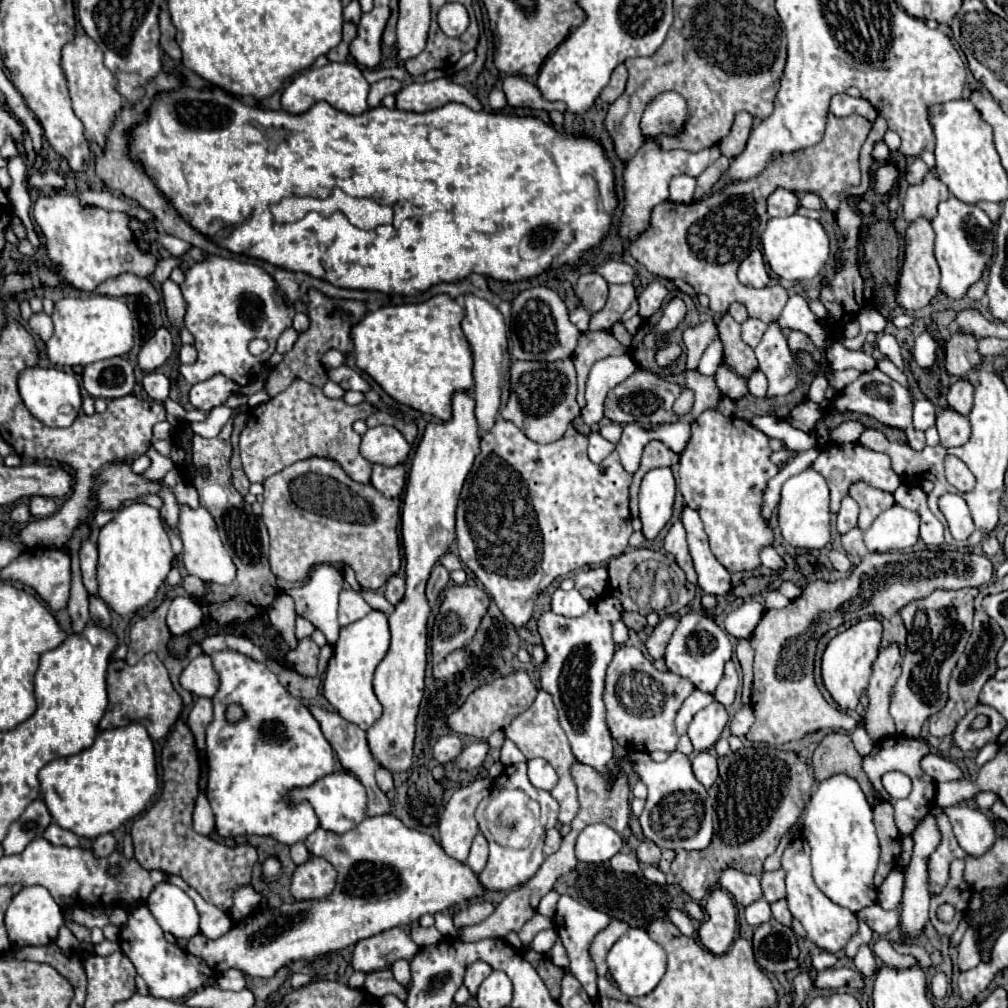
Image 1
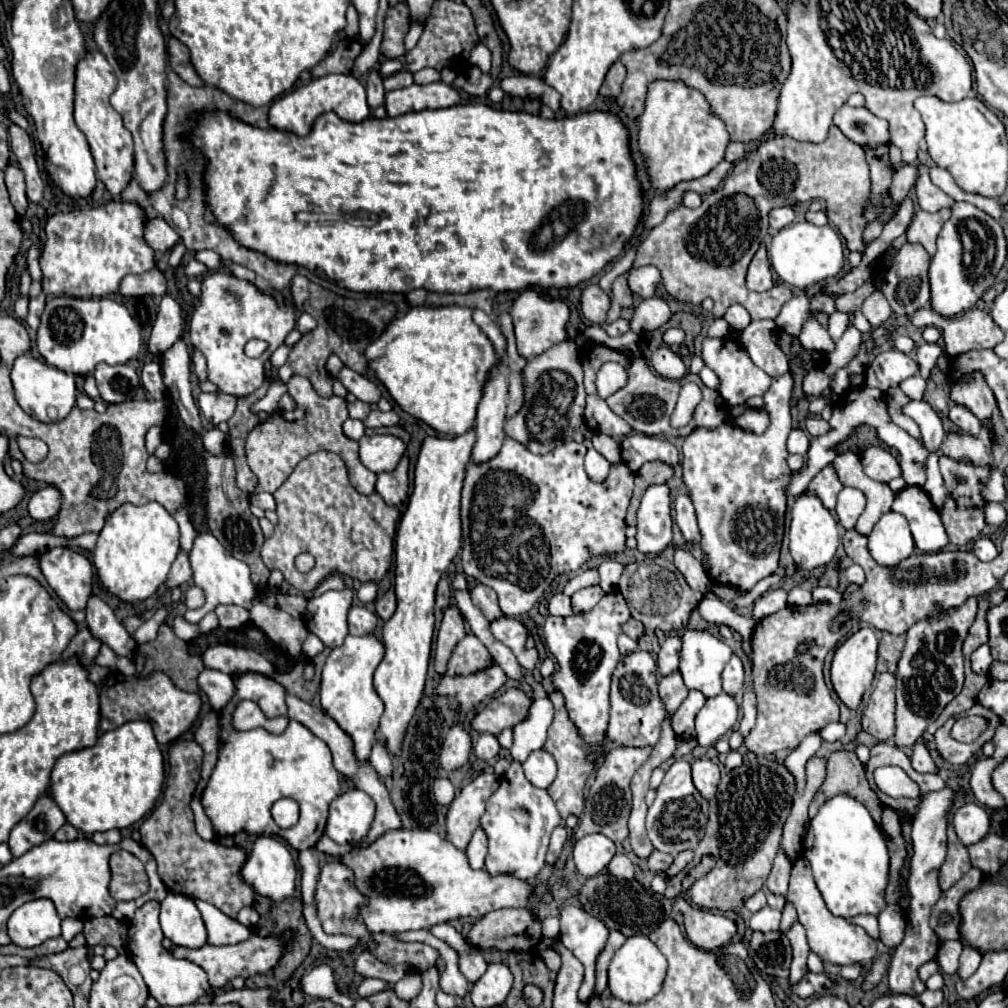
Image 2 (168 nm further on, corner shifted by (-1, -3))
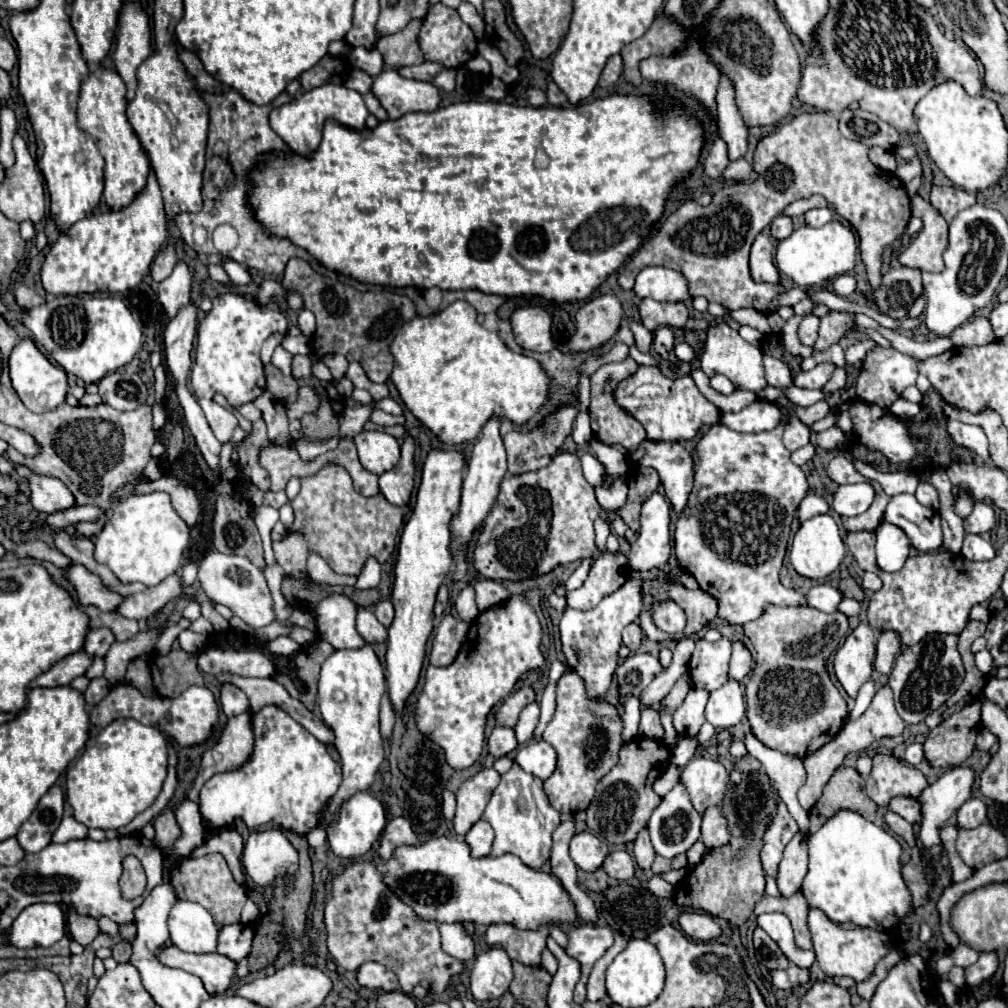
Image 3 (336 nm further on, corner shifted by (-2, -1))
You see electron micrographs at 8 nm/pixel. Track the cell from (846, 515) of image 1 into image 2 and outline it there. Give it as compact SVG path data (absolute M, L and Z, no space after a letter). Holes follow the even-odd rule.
M843 488L839 492L835 512L837 512L837 518L845 530L851 530L855 526L855 522L863 510L865 510L865 494L861 490Z

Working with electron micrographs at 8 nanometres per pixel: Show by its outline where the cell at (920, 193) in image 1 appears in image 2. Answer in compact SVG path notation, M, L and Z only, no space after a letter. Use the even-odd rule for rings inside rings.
M939 210L935 214L929 214L929 212L917 212L913 216L913 222L907 230L907 240L911 244L921 244L929 256L935 254L935 240L943 228L943 224L949 220L951 216L951 210Z

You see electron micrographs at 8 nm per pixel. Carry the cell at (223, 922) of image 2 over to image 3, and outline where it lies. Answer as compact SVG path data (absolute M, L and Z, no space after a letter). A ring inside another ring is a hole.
M224 924L218 928L218 952L240 962L252 950L254 930L244 924Z

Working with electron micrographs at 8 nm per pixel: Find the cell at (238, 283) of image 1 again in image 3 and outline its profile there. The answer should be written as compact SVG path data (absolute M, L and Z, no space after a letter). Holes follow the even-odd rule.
M224 292L212 298L212 310L198 322L196 358L190 374L190 384L198 398L212 398L214 394L226 396L226 400L238 408L240 404L256 400L266 388L264 366L260 360L260 348L272 334L288 332L288 320L280 310L270 310L254 300L236 292Z

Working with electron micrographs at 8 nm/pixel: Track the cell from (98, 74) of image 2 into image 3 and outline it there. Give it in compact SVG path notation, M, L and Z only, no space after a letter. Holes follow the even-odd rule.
M100 64L90 66L90 74L80 84L80 98L78 98L78 128L88 132L102 158L104 158L104 202L112 210L120 210L128 206L134 196L144 188L146 176L148 176L148 158L138 142L138 138L132 132L132 126L126 118L126 86L122 78Z

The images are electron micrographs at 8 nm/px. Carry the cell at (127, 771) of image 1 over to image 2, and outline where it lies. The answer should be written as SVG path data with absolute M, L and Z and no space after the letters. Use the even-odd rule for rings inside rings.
M131 720L123 726L103 732L95 746L63 754L51 772L51 796L63 810L67 822L85 834L127 828L141 820L157 802L165 780L161 748L153 736L153 728L145 720Z

